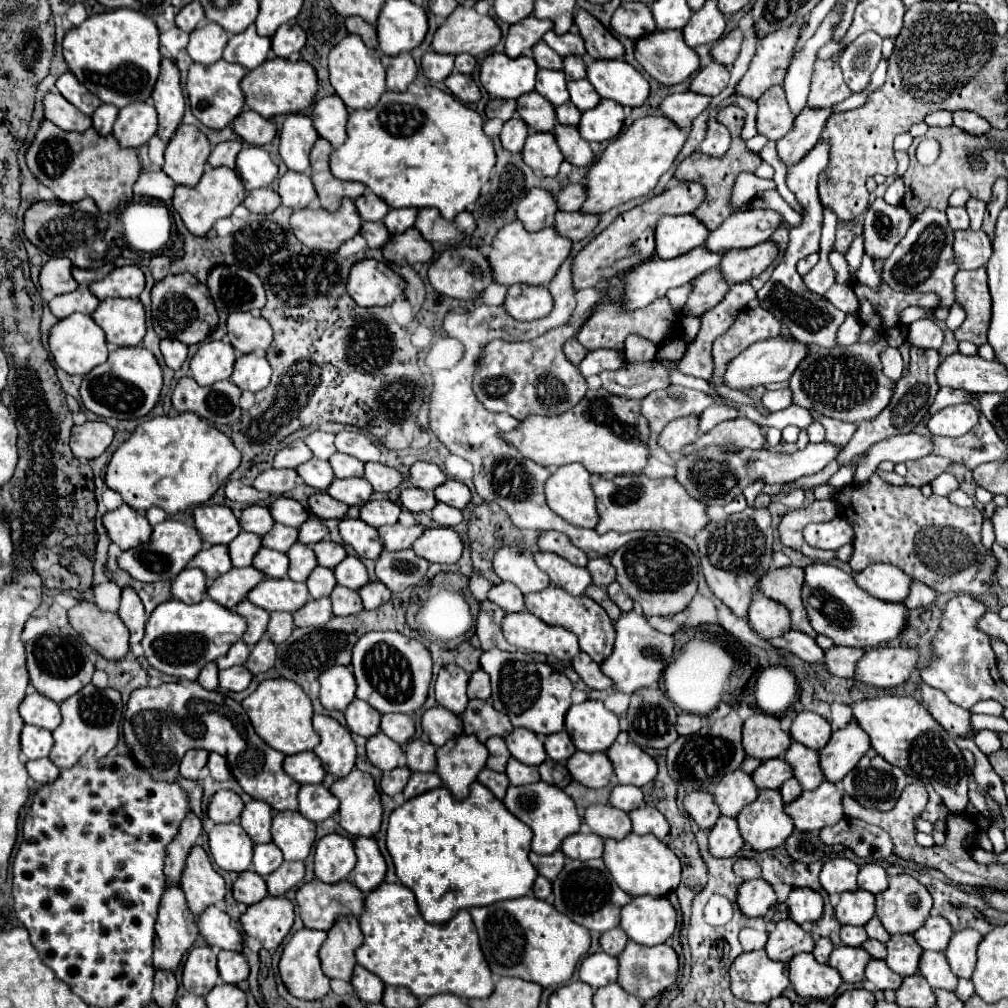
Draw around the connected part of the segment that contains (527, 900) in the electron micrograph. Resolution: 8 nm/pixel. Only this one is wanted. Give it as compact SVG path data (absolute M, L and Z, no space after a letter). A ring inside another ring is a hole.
M531 895L499 901L487 907L471 907L469 913L477 927L481 951L489 969L499 977L519 977L539 983L541 987L555 987L571 979L575 965L589 951L591 939L587 929L571 921L567 915L557 913L547 901Z

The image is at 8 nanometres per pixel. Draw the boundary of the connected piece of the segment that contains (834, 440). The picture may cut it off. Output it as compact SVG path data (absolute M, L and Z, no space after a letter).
M811 411L811 413L813 413L813 417L817 417L817 421L823 423L823 427L827 429L825 441L831 441L831 445L839 445L839 449L847 445L847 441L853 437L853 433L855 433L855 429L857 429L857 425L853 425L853 423L835 421L835 419L823 417L823 415L815 413L815 411Z

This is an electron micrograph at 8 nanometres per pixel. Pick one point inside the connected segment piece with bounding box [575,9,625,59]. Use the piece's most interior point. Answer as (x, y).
(600, 44)

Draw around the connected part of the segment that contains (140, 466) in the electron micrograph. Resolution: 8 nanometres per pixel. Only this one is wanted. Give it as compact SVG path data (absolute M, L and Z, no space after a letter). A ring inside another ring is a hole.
M181 413L177 417L163 415L141 423L131 437L117 447L109 461L105 483L121 493L123 501L139 513L157 505L165 509L165 513L175 515L205 503L239 463L241 453L231 439L195 413Z

